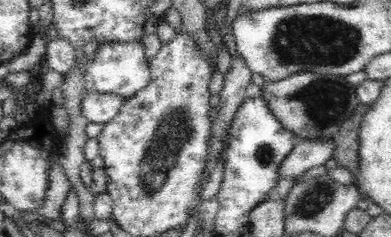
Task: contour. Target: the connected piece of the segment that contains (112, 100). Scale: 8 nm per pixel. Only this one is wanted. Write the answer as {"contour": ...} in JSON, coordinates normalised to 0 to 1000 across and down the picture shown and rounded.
{"contour":[[[217,392],[202,456],[228,519],[258,523],[297,494],[317,430],[307,397]]]}

